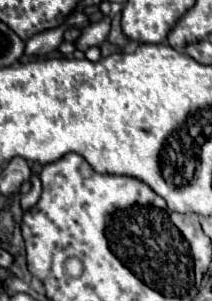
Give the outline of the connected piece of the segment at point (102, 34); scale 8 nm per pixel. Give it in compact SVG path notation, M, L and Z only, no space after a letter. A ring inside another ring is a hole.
M104 17L102 21L84 27L82 35L74 41L74 45L80 51L86 51L88 47L94 47L94 45L102 45L108 37L108 31L110 31L110 17Z

